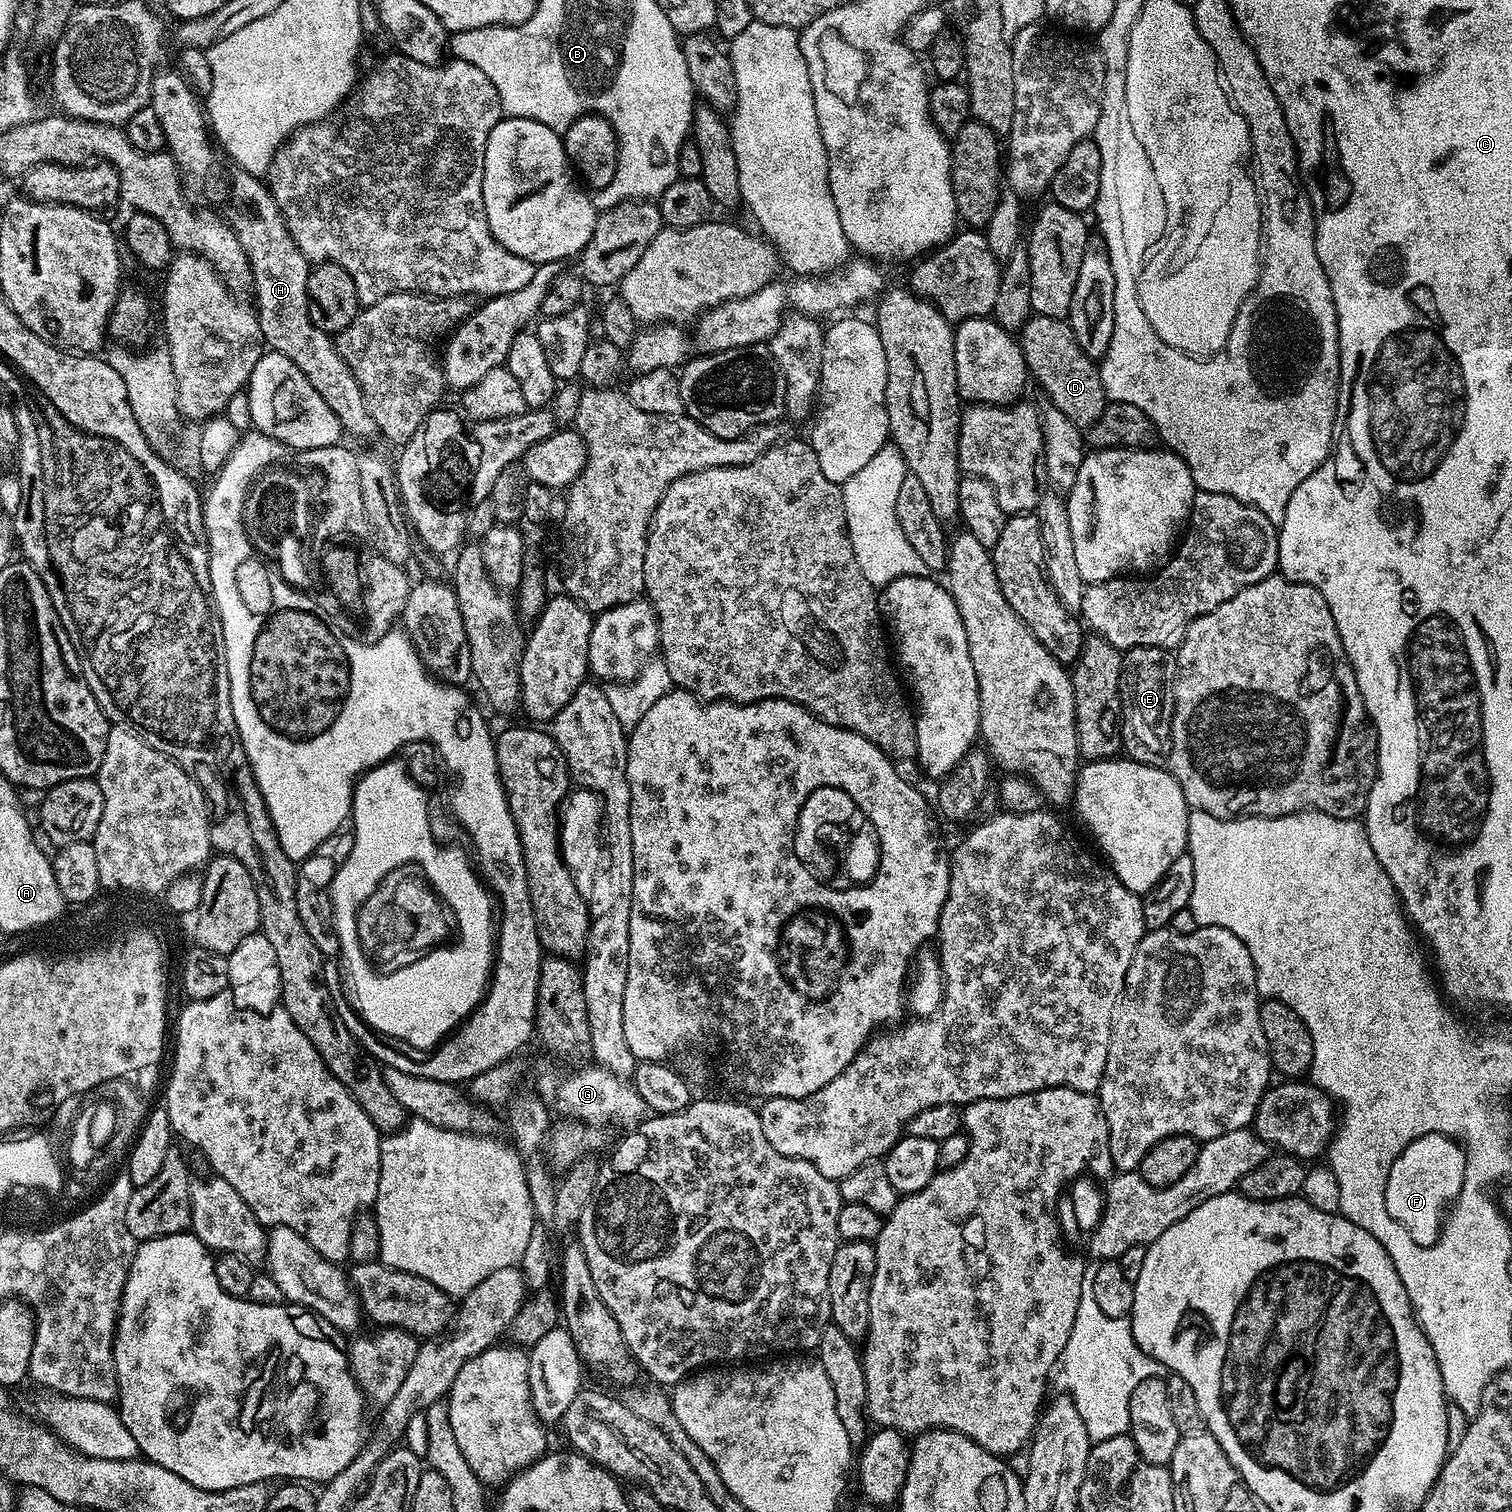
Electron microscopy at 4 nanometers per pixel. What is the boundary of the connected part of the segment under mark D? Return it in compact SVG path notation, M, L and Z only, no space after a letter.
M1033 314L1020 329L1018 339L1031 379L1040 383L1051 407L1062 410L1062 414L1066 414L1066 418L1070 418L1070 422L1077 424L1081 430L1087 430L1094 422L1098 422L1102 410L1110 401L1102 386L1097 361L1091 360L1082 346L1078 346L1074 330L1067 319Z

